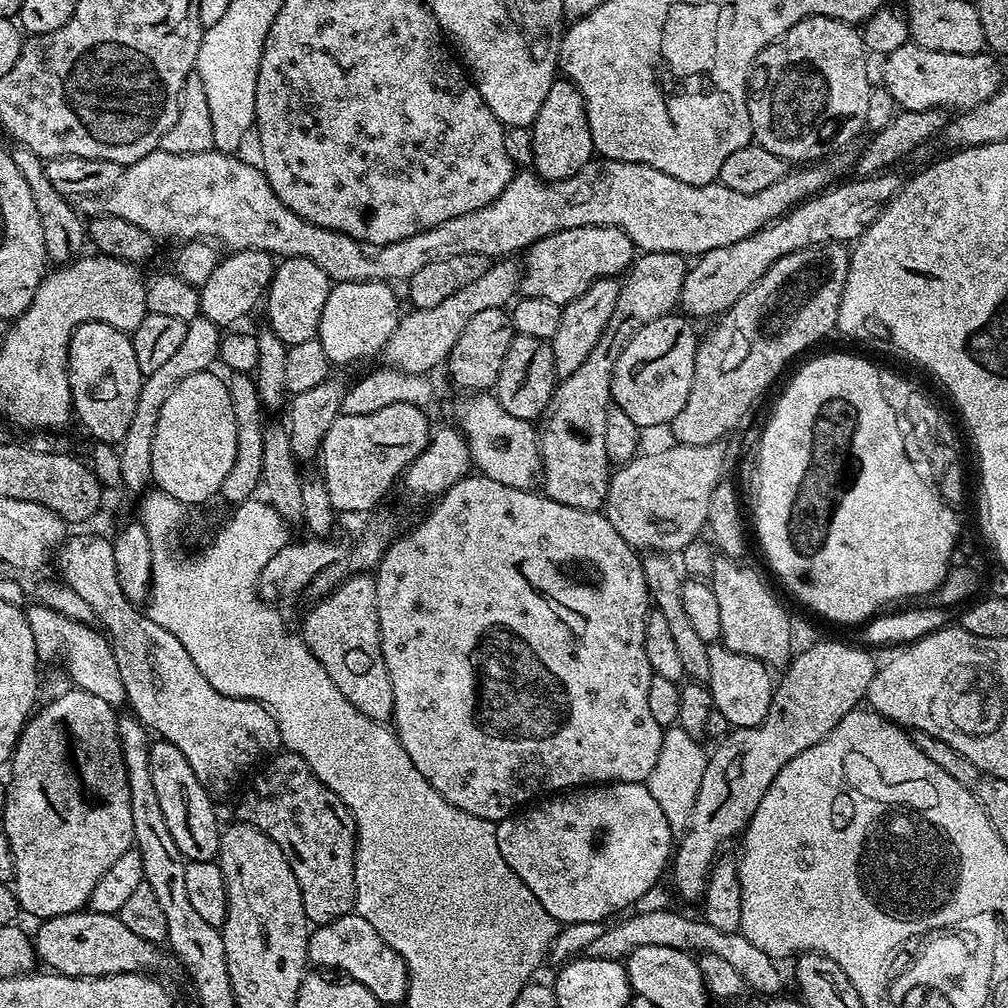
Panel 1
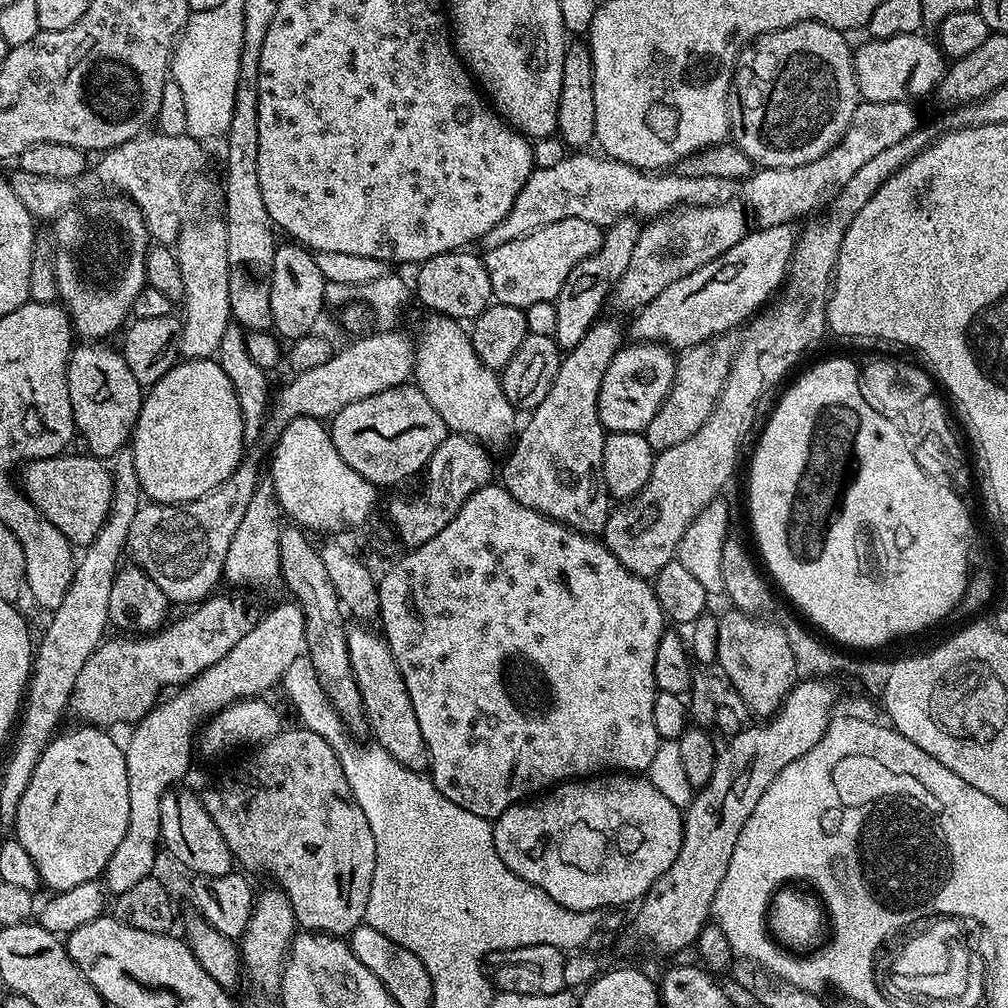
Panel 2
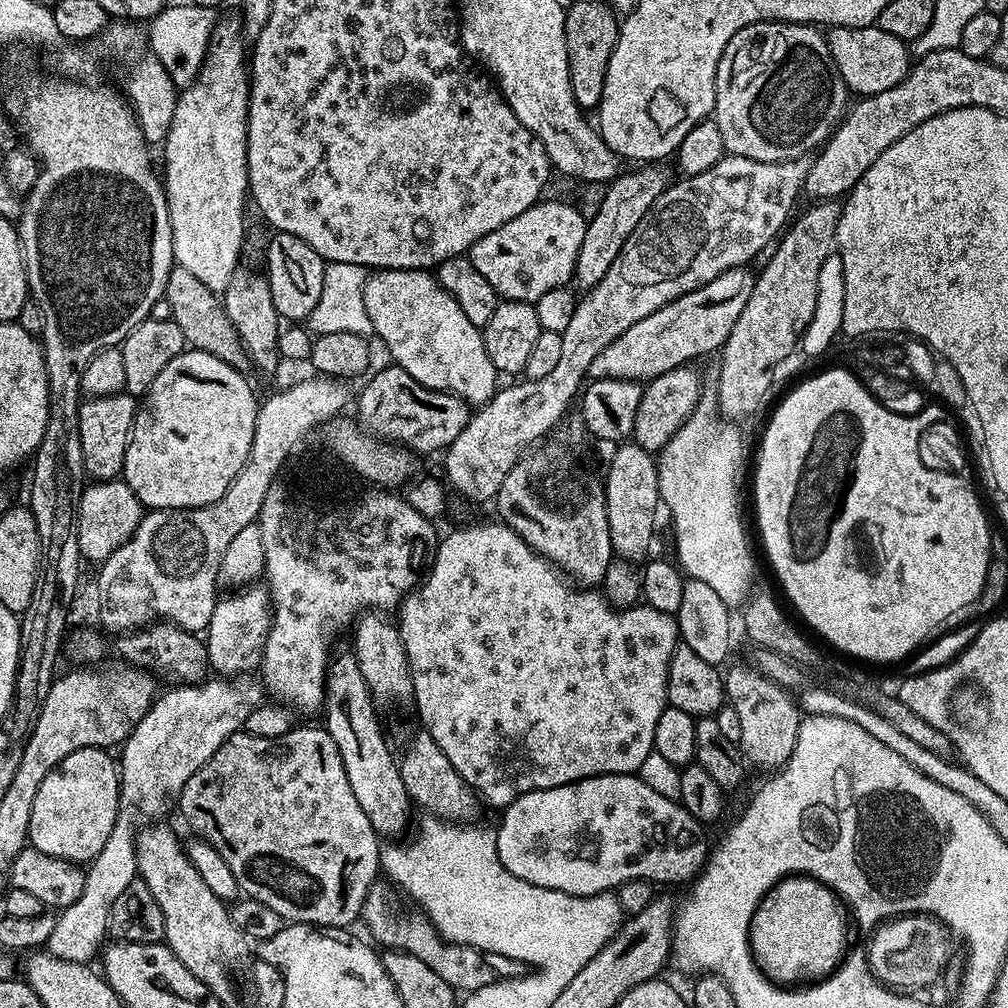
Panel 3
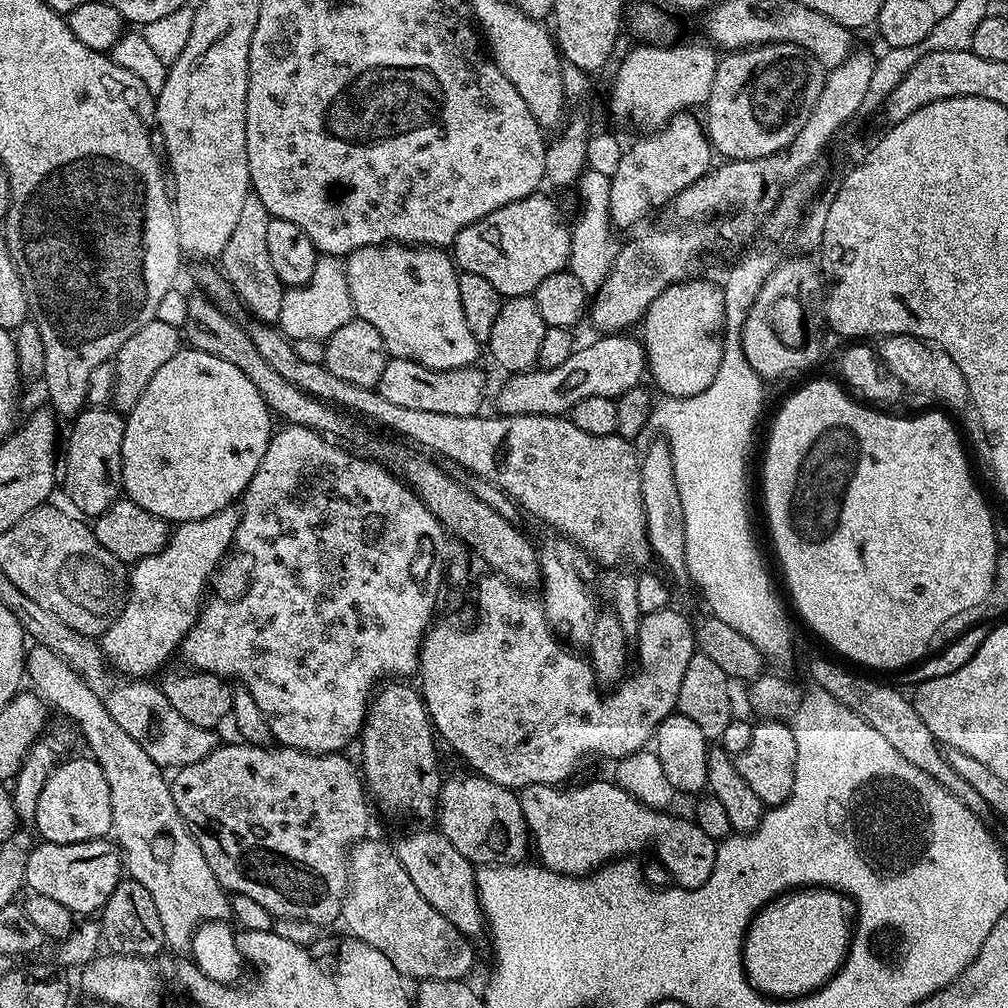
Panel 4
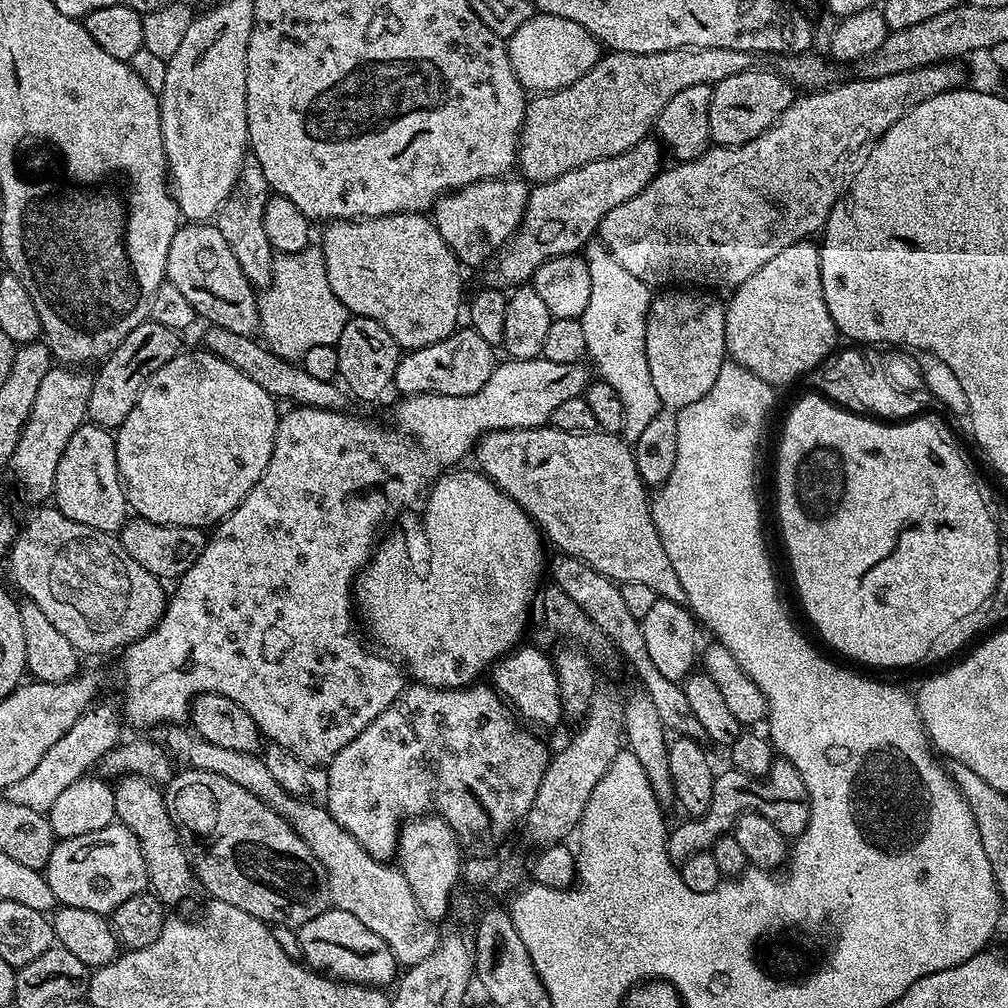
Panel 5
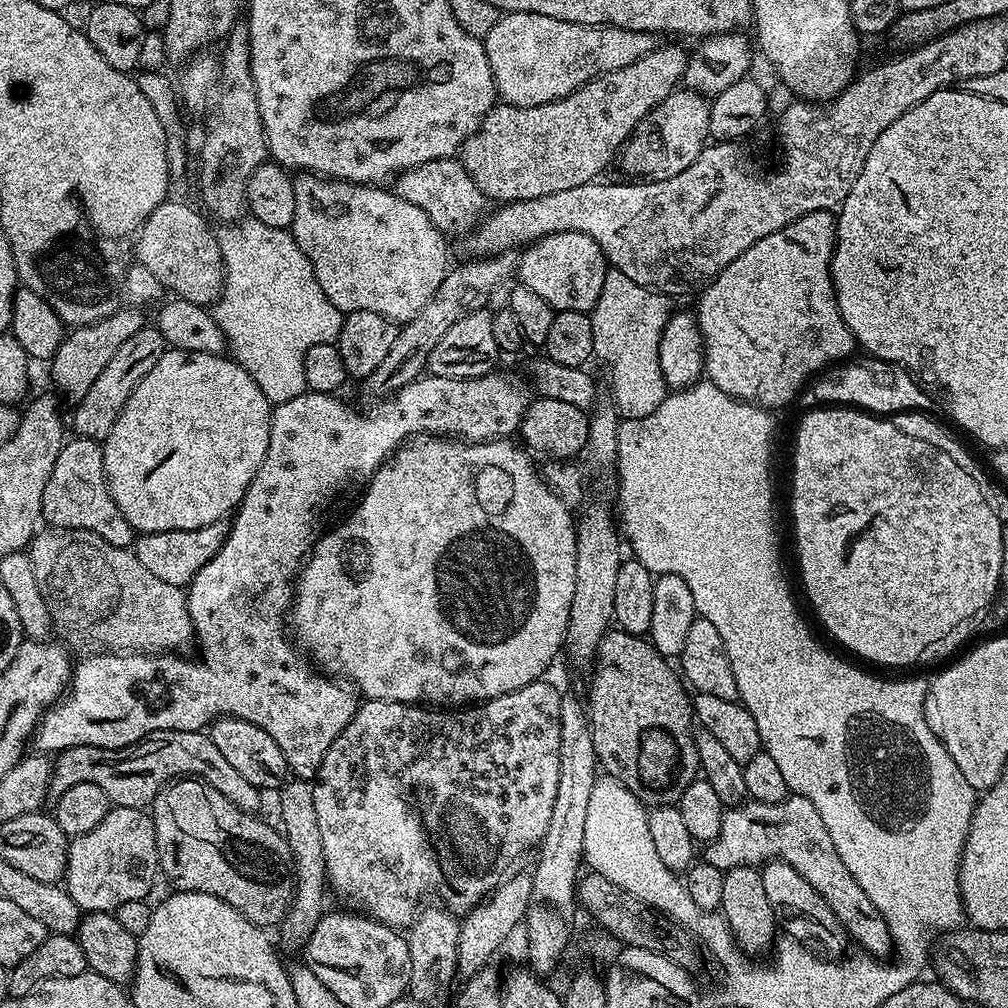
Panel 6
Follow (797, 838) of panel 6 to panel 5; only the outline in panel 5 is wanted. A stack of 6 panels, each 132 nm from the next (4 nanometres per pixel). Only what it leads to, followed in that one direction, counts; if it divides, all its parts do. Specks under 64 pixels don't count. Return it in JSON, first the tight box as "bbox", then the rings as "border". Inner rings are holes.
{"bbox":[667,758,810,866],"border":[[[783,758],[773,759],[770,770],[764,776],[747,776],[742,774],[734,767],[729,767],[728,772],[719,773],[714,782],[714,794],[710,794],[710,806],[706,808],[706,814],[701,816],[693,816],[685,819],[685,824],[680,824],[672,833],[667,833],[668,841],[668,857],[670,862],[677,866],[688,861],[689,856],[711,850],[718,838],[729,835],[736,826],[736,820],[740,817],[741,811],[757,812],[766,818],[769,822],[774,822],[774,826],[778,826],[778,830],[785,838],[795,838],[801,836],[808,829],[808,819],[810,818],[810,800],[808,799],[808,791],[802,782],[802,774],[796,769],[789,760]]]}

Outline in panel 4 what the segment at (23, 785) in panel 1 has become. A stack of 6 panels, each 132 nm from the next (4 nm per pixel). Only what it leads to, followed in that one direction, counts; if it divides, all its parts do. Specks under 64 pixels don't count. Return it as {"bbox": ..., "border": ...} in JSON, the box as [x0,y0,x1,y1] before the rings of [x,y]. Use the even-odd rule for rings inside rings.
{"bbox":[34,758,112,844],"border":[[[91,758],[67,760],[53,767],[48,780],[42,786],[42,794],[38,794],[38,810],[34,827],[40,831],[39,839],[49,844],[73,844],[107,837],[112,831],[112,811],[110,810],[110,785],[106,782],[106,774],[102,774],[102,766],[98,766],[98,762]]]}

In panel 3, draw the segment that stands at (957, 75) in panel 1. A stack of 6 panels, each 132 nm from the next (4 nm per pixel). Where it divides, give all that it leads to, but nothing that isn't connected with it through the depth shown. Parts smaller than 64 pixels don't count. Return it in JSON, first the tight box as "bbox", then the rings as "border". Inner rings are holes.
{"bbox":[826,26,910,98],"border":[[[873,26],[871,28],[829,27],[826,35],[830,54],[834,58],[834,66],[838,66],[838,74],[842,74],[849,93],[860,98],[877,96],[882,94],[882,90],[890,90],[890,86],[898,86],[898,82],[906,78],[910,67],[909,45],[905,41],[894,38],[894,34],[886,34],[886,30]]]}

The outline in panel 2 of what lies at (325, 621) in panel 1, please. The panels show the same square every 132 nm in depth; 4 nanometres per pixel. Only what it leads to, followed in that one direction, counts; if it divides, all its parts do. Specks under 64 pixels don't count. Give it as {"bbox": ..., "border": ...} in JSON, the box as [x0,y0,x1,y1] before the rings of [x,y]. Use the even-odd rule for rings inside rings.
{"bbox":[348,626,428,772],"border":[[[355,626],[348,629],[348,649],[350,650],[350,666],[354,670],[354,678],[358,682],[358,690],[362,694],[364,713],[368,718],[368,732],[371,739],[387,750],[395,760],[402,762],[415,772],[424,772],[428,768],[428,751],[424,745],[422,734],[418,730],[418,717],[414,715],[414,702],[410,702],[410,694],[406,690],[406,682],[402,678],[402,670],[398,670],[398,662],[392,656],[388,641],[379,631],[371,632],[371,627]]]}

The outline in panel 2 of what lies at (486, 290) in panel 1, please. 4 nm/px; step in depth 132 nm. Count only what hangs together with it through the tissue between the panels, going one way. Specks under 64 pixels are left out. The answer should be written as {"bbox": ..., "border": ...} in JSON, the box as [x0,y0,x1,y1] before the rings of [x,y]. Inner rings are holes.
{"bbox":[270,330,416,426],"border":[[[376,330],[353,340],[356,341],[346,345],[341,352],[340,349],[333,351],[330,362],[291,377],[293,380],[281,390],[280,397],[277,400],[275,397],[270,412],[271,423],[285,426],[299,416],[313,416],[323,421],[338,415],[354,402],[362,402],[362,398],[409,383],[416,367],[413,337],[403,336],[400,330]]]}

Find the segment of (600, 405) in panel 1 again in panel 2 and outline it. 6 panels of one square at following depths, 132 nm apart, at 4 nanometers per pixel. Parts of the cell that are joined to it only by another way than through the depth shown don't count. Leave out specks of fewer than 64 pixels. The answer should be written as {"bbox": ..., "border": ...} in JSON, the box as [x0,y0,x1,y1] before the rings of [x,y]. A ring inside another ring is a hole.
{"bbox":[502,318,625,533],"border":[[[602,318],[592,325],[592,329],[586,334],[586,338],[582,338],[582,342],[578,342],[578,346],[569,348],[563,353],[560,369],[554,378],[554,386],[550,386],[550,394],[542,398],[537,408],[531,409],[529,416],[532,417],[525,424],[523,421],[511,445],[512,453],[504,464],[502,487],[515,500],[522,502],[522,506],[532,508],[544,516],[549,516],[551,520],[566,525],[567,528],[573,528],[576,532],[603,533],[608,521],[610,495],[606,482],[603,480],[602,470],[606,429],[598,418],[598,390],[602,386],[602,374],[606,374],[606,366],[610,366],[614,354],[625,340],[625,325],[623,328],[616,320]]]}

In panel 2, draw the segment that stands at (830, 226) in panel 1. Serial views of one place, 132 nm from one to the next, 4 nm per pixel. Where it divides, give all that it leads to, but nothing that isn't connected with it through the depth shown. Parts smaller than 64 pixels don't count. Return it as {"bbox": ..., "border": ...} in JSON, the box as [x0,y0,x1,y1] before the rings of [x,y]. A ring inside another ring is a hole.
{"bbox":[630,224,798,350],"border":[[[792,224],[757,227],[749,231],[738,246],[730,246],[726,254],[671,283],[635,313],[632,328],[630,324],[631,339],[683,350],[731,333],[735,324],[751,321],[773,299],[788,275],[788,263],[792,261],[798,235],[794,229]]]}

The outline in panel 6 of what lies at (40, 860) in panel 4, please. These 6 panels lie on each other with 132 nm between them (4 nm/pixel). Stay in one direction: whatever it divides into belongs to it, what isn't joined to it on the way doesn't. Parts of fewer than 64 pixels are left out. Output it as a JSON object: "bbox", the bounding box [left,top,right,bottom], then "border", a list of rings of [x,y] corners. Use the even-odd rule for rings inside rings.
{"bbox":[62,807,160,913],"border":[[[109,807],[106,818],[81,836],[71,837],[68,846],[68,865],[62,879],[63,887],[68,889],[70,898],[78,902],[81,913],[90,912],[111,912],[115,913],[118,906],[125,902],[143,900],[149,894],[152,883],[158,880],[158,869],[160,859],[156,849],[156,839],[154,838],[154,822],[151,815],[143,808],[117,808]]]}

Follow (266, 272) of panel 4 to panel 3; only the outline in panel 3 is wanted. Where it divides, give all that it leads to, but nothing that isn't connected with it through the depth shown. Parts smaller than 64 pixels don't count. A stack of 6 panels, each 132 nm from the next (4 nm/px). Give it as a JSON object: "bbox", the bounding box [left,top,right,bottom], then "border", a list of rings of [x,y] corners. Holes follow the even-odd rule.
{"bbox":[222,270,282,372],"border":[[[238,270],[230,278],[230,286],[226,286],[222,294],[224,309],[230,322],[234,322],[234,330],[238,332],[238,338],[248,352],[251,367],[272,372],[282,364],[282,357],[278,350],[282,321],[278,310],[274,310],[274,298],[270,298],[267,275],[260,273],[259,276],[256,272],[244,271]]]}

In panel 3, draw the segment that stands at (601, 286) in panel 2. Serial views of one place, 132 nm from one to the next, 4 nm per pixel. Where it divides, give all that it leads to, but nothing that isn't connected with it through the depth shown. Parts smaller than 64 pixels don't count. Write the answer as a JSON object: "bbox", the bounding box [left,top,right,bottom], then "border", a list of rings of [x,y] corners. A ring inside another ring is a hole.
{"bbox":[574,166,670,290],"border":[[[636,166],[633,172],[623,171],[603,189],[604,197],[596,208],[596,213],[588,220],[586,238],[582,238],[582,250],[578,250],[578,262],[574,284],[577,289],[589,290],[598,285],[613,265],[623,244],[643,215],[654,205],[655,200],[667,190],[670,178],[660,166]],[[577,284],[577,285],[576,285]],[[580,287],[580,288],[579,288]]]}

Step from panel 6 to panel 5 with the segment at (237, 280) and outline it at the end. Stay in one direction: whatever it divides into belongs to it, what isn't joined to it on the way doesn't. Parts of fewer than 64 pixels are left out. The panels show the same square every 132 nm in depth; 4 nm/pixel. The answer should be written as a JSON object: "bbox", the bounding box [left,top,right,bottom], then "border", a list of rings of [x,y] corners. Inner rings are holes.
{"bbox":[258,246,350,361],"border":[[[320,246],[277,255],[272,261],[272,282],[259,293],[258,299],[259,335],[274,355],[288,361],[303,361],[306,350],[314,346],[336,345],[350,319],[348,309],[338,302],[334,290],[330,290],[324,249]]]}

